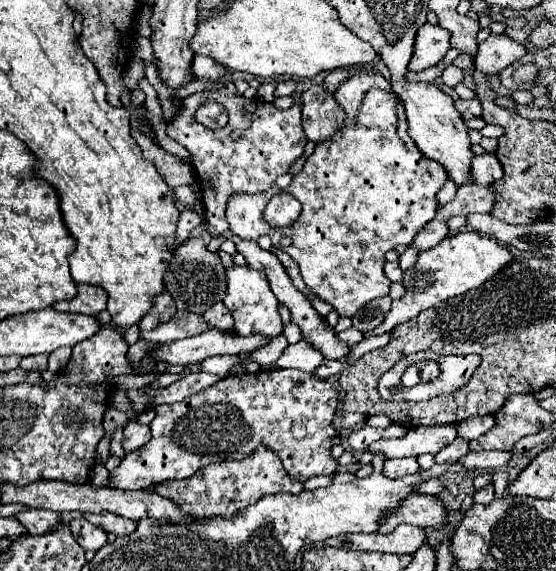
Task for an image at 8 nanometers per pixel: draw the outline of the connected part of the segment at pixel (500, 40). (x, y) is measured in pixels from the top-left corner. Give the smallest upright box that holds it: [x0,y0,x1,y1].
[475,34,525,74]

